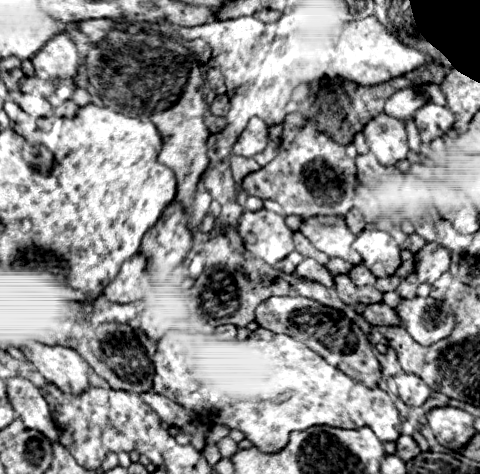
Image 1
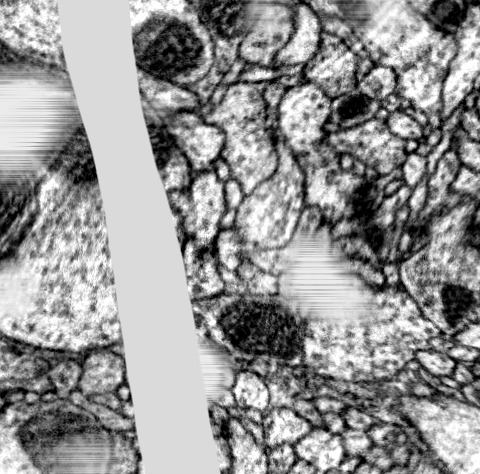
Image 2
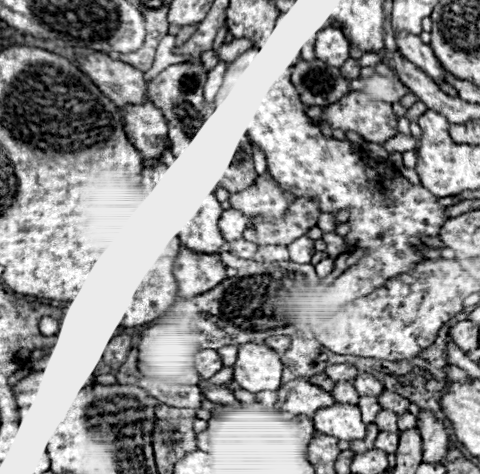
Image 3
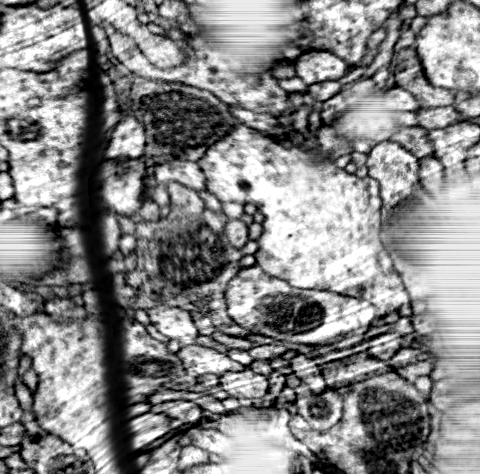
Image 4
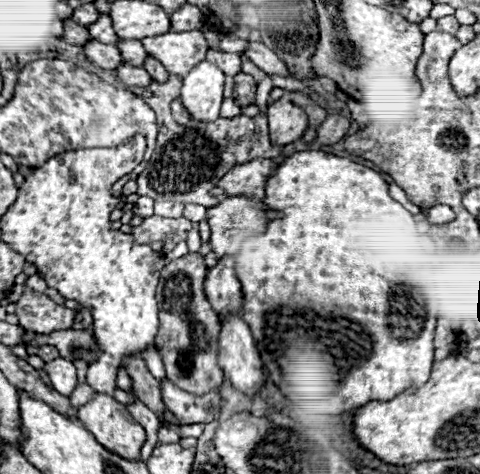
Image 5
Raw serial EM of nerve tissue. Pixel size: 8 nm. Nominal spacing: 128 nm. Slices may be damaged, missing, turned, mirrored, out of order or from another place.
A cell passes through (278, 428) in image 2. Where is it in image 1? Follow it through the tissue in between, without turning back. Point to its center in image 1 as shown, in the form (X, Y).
(332, 236)

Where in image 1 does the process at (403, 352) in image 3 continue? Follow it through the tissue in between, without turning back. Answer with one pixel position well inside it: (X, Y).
(349, 349)

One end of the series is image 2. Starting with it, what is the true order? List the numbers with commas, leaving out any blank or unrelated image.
2, 3, 5, 4, 1

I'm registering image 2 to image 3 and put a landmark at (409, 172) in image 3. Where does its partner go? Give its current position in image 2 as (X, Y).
(402, 199)

